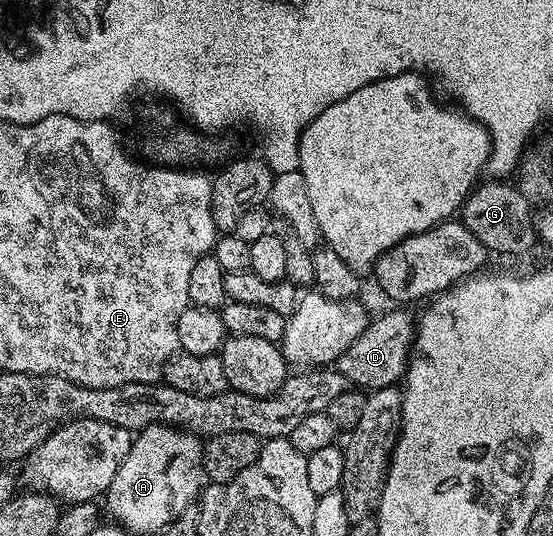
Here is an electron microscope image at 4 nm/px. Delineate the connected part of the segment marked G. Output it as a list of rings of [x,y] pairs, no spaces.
[[[487,179],[476,184],[463,201],[461,220],[465,228],[473,231],[477,239],[492,254],[523,253],[537,245],[537,221],[531,218],[532,202],[523,196],[522,188],[515,189],[511,183],[502,183],[497,179]]]

